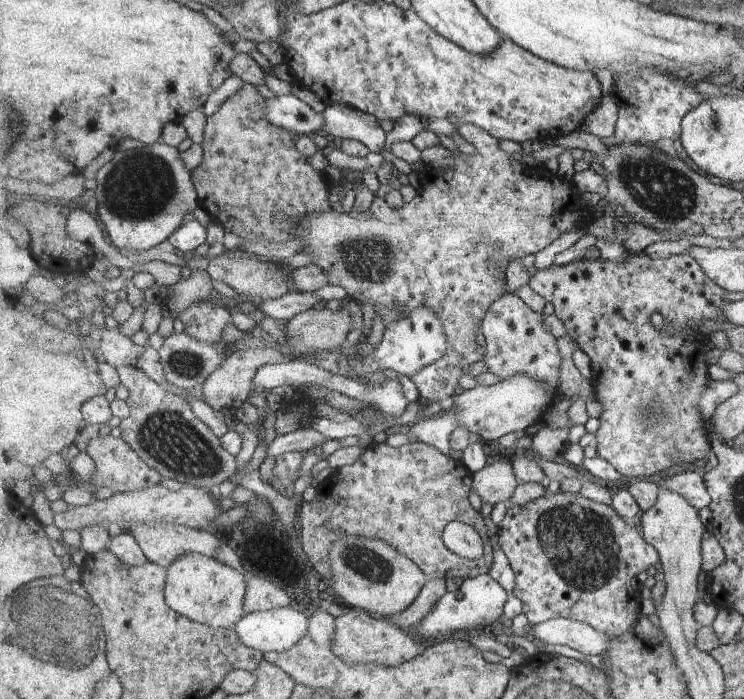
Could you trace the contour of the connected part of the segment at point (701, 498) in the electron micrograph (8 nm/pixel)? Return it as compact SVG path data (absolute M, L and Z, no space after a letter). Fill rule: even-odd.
M691 470L679 472L664 481L660 481L661 487L669 488L671 492L681 494L694 508L710 507L711 494L707 489L702 472Z

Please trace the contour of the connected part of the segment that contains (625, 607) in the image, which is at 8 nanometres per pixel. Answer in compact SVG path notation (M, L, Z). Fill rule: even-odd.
M560 491L557 494L552 494L551 492L547 492L544 496L529 502L529 504L525 504L525 506L515 506L515 504L511 505L509 503L507 506L508 511L498 526L497 536L499 544L503 548L507 558L509 558L511 567L516 575L514 594L523 602L525 606L524 614L532 626L545 623L556 617L570 617L591 624L596 631L611 634L613 637L621 637L625 632L630 632L634 628L637 628L637 622L642 617L641 601L643 599L641 598L641 580L637 580L637 576L641 576L641 572L645 572L650 566L654 567L655 564L661 563L661 558L657 548L654 548L644 540L644 536L636 522L628 522L624 517L621 517L611 504L605 505L604 503L587 499L580 493Z

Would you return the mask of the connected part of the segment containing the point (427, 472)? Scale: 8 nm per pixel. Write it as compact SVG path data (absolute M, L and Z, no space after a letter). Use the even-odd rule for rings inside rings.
M415 441L412 444L407 443L399 448L393 448L389 444L380 442L367 448L367 452L352 466L345 466L330 475L329 486L323 486L325 490L318 492L313 502L306 500L302 502L298 514L300 525L298 533L304 552L327 583L331 579L332 561L329 556L331 546L333 542L344 536L365 536L365 538L389 540L389 544L419 565L428 579L457 577L465 580L488 574L494 562L494 548L492 540L487 536L486 514L475 510L469 502L473 478L473 473L462 460L453 460L433 444ZM453 521L468 523L483 536L484 556L470 560L449 550L444 542L444 531Z

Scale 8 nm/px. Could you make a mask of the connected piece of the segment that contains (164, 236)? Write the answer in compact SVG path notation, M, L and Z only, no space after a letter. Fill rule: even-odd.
M159 141L143 148L115 151L112 160L98 170L95 178L98 184L95 189L98 214L105 225L110 242L117 249L133 250L141 254L156 248L174 234L175 230L181 228L187 215L199 207L200 200L192 180L192 172L187 170L179 152L178 148Z

